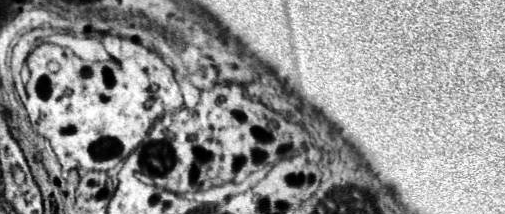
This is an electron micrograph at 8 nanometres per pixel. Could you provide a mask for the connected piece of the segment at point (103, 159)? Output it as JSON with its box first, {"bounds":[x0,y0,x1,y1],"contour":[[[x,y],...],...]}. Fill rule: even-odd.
{"bounds":[27,43,183,171],"contour":[[[137,43],[137,55],[133,55],[133,57],[129,57],[129,67],[123,67],[119,61],[109,61],[109,63],[89,63],[89,61],[83,61],[83,59],[79,59],[77,55],[73,55],[73,51],[71,49],[61,49],[61,47],[55,47],[55,45],[41,45],[41,47],[37,47],[35,49],[35,53],[29,57],[29,69],[31,69],[31,79],[29,79],[29,83],[27,83],[27,97],[29,97],[29,101],[27,101],[27,113],[29,113],[29,117],[31,117],[31,123],[33,123],[33,129],[41,135],[41,137],[45,137],[49,143],[51,143],[51,147],[53,147],[53,151],[55,151],[55,155],[57,155],[57,159],[59,159],[59,163],[61,163],[61,167],[63,169],[83,169],[83,171],[107,171],[107,169],[111,169],[111,167],[115,167],[117,163],[121,163],[131,151],[135,151],[137,147],[139,147],[139,143],[143,143],[143,139],[147,137],[147,133],[149,133],[149,129],[153,127],[153,123],[155,123],[155,119],[157,117],[161,117],[165,111],[171,111],[171,109],[179,109],[179,107],[183,107],[183,97],[181,97],[181,89],[179,89],[179,85],[177,85],[177,81],[175,81],[175,77],[173,77],[173,71],[163,63],[163,59],[157,55],[157,53],[153,53],[153,51],[147,51],[145,47],[141,47],[139,43]]]}

